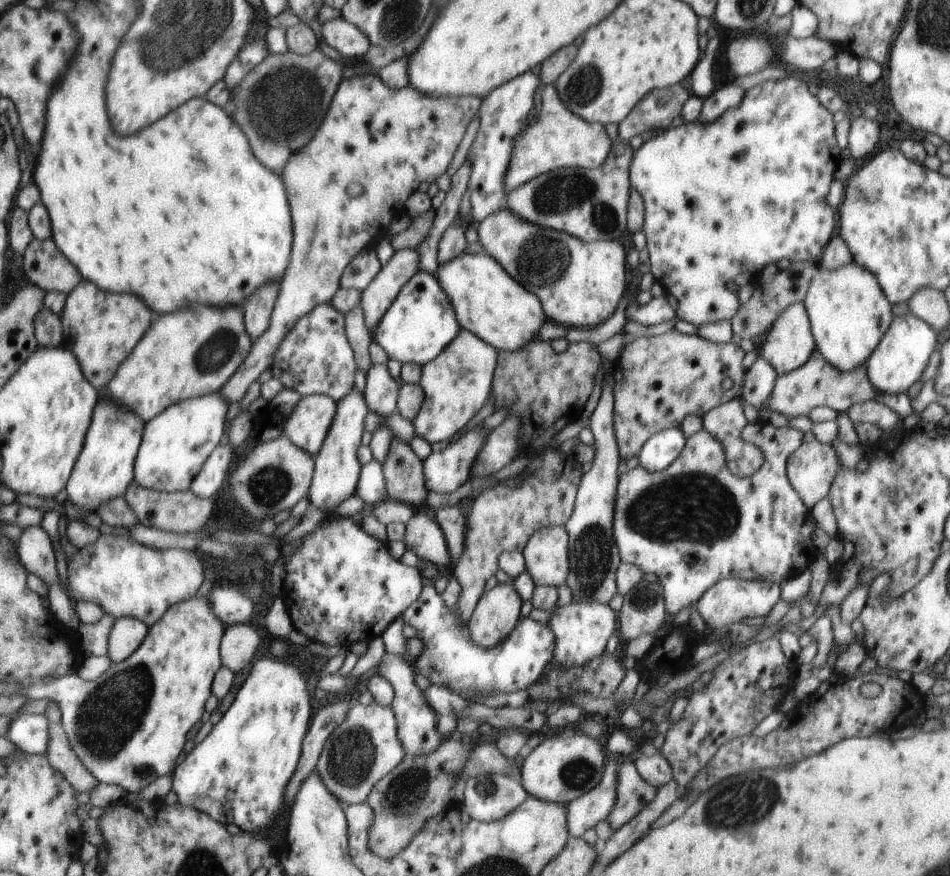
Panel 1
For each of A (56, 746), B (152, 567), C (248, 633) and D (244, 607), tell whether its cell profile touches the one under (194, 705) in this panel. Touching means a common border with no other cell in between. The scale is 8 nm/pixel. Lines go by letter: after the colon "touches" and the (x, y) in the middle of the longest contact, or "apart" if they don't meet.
A: touches (73, 748)
B: touches (169, 607)
C: touches (219, 646)
D: touches (214, 611)

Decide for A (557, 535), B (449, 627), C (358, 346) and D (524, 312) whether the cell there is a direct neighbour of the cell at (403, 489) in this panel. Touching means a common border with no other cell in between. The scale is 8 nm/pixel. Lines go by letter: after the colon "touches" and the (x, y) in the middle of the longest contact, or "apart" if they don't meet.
A: apart
B: apart
C: apart
D: apart

